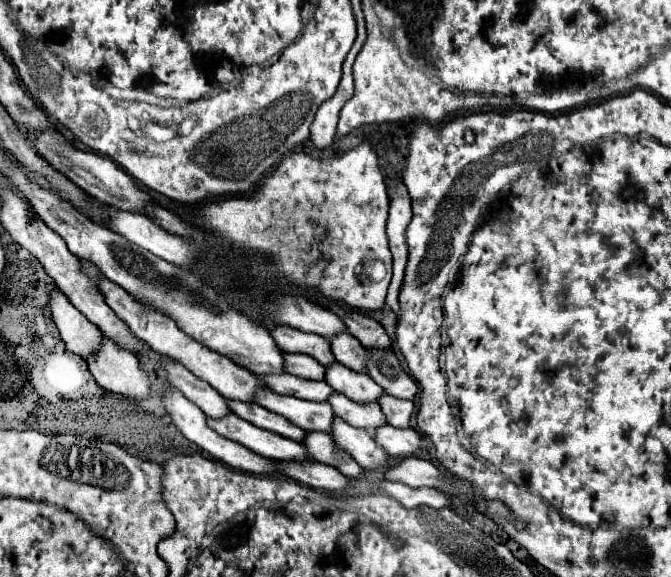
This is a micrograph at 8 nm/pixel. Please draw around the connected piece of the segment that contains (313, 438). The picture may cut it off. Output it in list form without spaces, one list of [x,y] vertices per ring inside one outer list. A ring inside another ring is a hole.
[[[307,432],[307,440],[303,440],[303,446],[309,448],[309,456],[315,462],[333,466],[349,478],[359,478],[365,474],[365,470],[325,432]]]

